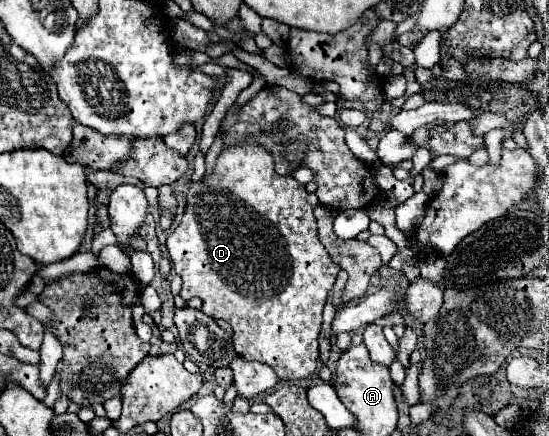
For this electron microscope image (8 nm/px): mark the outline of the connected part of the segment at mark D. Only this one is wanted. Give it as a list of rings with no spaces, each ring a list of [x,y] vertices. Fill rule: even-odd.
[[[297,135],[285,149],[283,149],[283,157],[289,161],[289,171],[285,175],[277,175],[275,171],[275,161],[273,161],[273,155],[263,147],[259,145],[255,139],[247,137],[243,143],[239,145],[231,145],[231,147],[223,147],[223,151],[219,153],[217,161],[215,161],[215,167],[213,167],[213,173],[211,175],[203,175],[201,181],[193,183],[193,181],[179,181],[177,189],[185,193],[185,213],[181,217],[181,223],[175,227],[175,231],[167,237],[167,249],[169,249],[169,255],[171,255],[171,263],[173,263],[173,269],[177,275],[181,275],[183,279],[183,289],[181,289],[181,297],[183,299],[191,299],[191,297],[201,297],[203,299],[203,311],[209,315],[209,317],[219,317],[223,321],[227,321],[231,325],[231,329],[235,331],[235,351],[239,355],[243,355],[245,359],[249,361],[259,361],[259,363],[265,363],[269,365],[277,375],[279,379],[283,381],[293,381],[293,379],[305,379],[309,377],[315,367],[317,367],[317,357],[319,357],[319,345],[317,345],[317,335],[319,335],[319,329],[321,329],[321,311],[323,311],[323,305],[325,305],[325,297],[327,297],[327,291],[333,287],[335,283],[335,277],[337,277],[337,271],[339,271],[339,265],[335,265],[327,253],[327,249],[323,247],[323,243],[319,241],[317,237],[317,223],[315,223],[315,217],[313,217],[313,209],[319,205],[319,199],[315,193],[307,193],[305,191],[305,185],[301,185],[299,181],[293,179],[293,171],[297,167],[301,167],[303,163],[303,155],[307,153],[307,147],[309,147],[309,139],[305,135]]]

